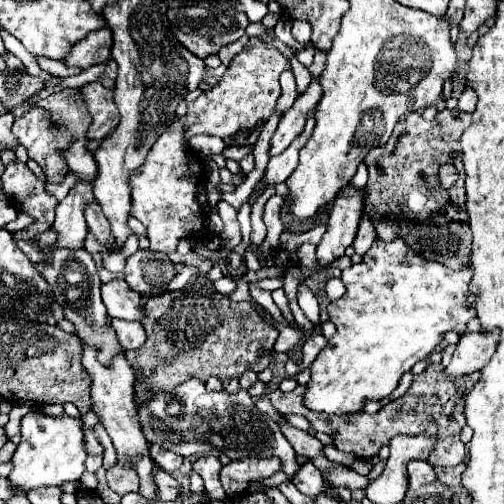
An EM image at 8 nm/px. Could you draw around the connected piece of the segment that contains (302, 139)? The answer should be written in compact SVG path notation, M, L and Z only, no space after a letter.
M314 116L306 122L304 130L294 138L294 142L282 154L270 158L266 174L264 174L266 186L268 184L280 184L280 182L284 182L284 180L290 178L290 174L298 166L298 154L306 146L306 140L312 136L312 130L314 130Z

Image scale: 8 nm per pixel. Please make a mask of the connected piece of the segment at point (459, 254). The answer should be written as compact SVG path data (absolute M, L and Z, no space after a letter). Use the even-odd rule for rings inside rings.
M444 108L430 122L416 112L398 120L390 140L366 156L364 162L370 178L366 184L364 214L372 218L380 240L394 240L400 236L406 244L412 244L412 250L418 250L426 258L442 260L448 268L462 268L462 264L468 264L472 236L466 220L464 182L456 182L452 190L442 192L438 175L442 164L454 164L458 170L464 170L460 136L468 126L470 114L458 108ZM420 214L428 216L424 220L428 228L438 228L434 236L420 236Z

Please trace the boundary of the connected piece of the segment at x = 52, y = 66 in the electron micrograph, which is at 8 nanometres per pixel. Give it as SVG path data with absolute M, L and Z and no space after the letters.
M36 58L36 62L38 62L38 66L40 66L44 72L48 72L48 74L52 74L52 76L60 76L60 78L74 76L74 74L78 74L78 72L80 72L80 68L66 68L66 66L62 64L62 60Z

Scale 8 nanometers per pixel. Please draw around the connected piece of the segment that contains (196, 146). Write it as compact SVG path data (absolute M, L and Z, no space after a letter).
M199 134L190 139L190 148L204 157L209 157L214 154L222 154L226 147L226 143L216 136Z

